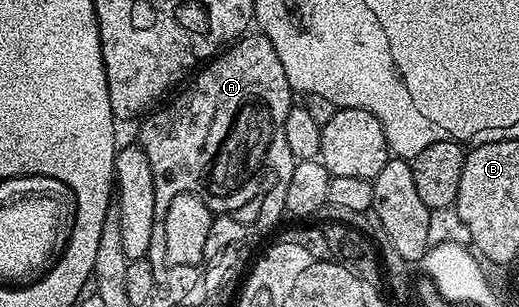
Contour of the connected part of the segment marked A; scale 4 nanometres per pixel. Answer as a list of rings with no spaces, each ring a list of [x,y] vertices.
[[[243,35],[239,37],[238,40],[233,42],[229,47],[223,48],[213,59],[205,62],[205,64],[193,74],[193,77],[195,76],[194,82],[192,82],[192,77],[189,84],[185,86],[187,89],[184,90],[175,101],[167,100],[165,104],[158,107],[163,107],[163,109],[155,108],[153,112],[145,118],[147,121],[139,127],[138,137],[136,137],[137,144],[142,146],[144,155],[148,155],[148,163],[152,163],[152,179],[156,187],[155,223],[157,223],[157,225],[202,225],[204,239],[208,241],[208,245],[210,245],[212,249],[210,249],[210,253],[204,253],[204,255],[202,255],[198,261],[194,261],[194,263],[205,263],[207,266],[218,257],[222,250],[230,246],[237,246],[239,243],[247,240],[243,233],[236,233],[236,229],[251,229],[252,231],[248,231],[248,239],[250,239],[255,235],[261,235],[265,229],[272,228],[281,217],[284,217],[286,213],[284,195],[288,195],[288,183],[292,179],[292,171],[296,164],[296,158],[292,155],[292,150],[289,149],[288,142],[284,140],[284,119],[288,119],[288,111],[292,108],[292,101],[290,101],[290,97],[292,98],[292,90],[288,79],[284,75],[284,67],[280,63],[280,55],[276,55],[276,47],[272,47],[272,43],[267,37],[261,35],[255,35],[255,37],[250,36],[251,35]]]

